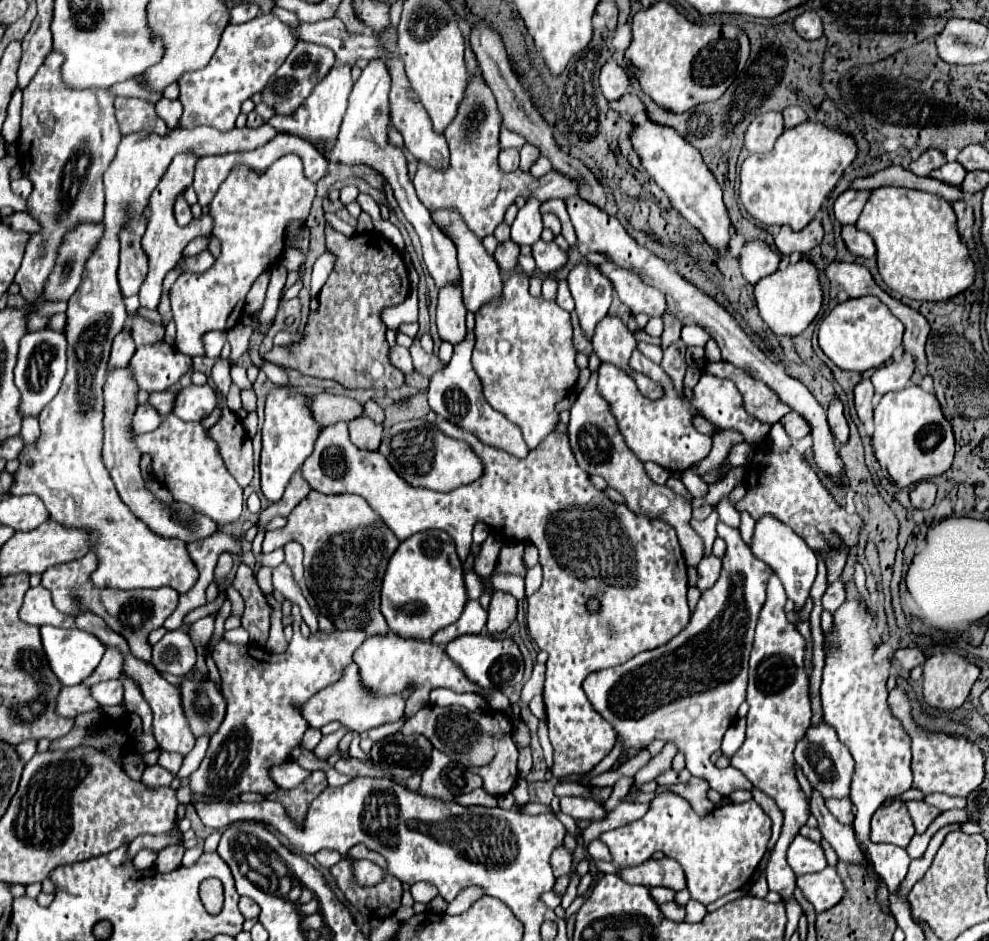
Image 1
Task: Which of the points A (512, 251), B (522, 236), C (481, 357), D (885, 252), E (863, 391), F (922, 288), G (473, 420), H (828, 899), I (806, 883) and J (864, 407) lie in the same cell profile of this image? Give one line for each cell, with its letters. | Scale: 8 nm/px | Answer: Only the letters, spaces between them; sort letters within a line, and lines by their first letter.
A
B
C
D F
E J
G
H I

